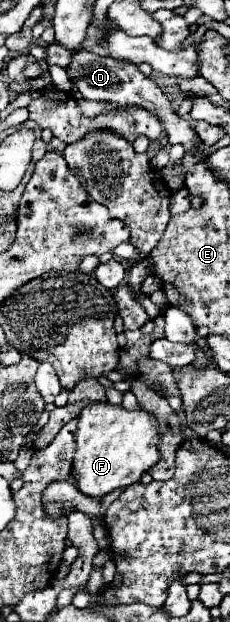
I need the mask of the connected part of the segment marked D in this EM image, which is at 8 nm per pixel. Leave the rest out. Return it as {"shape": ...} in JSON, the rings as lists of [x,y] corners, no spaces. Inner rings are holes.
{"shape":[[[76,49],[72,53],[72,61],[66,67],[66,73],[70,77],[70,83],[78,89],[76,93],[84,99],[102,99],[102,101],[112,101],[118,105],[138,105],[142,109],[148,109],[152,115],[162,119],[162,127],[168,135],[168,143],[182,143],[186,147],[186,151],[198,147],[198,137],[194,133],[194,129],[190,127],[190,123],[186,119],[180,119],[174,109],[172,103],[168,101],[168,97],[160,91],[160,87],[156,87],[156,83],[142,75],[138,71],[138,67],[130,61],[124,59],[112,59],[112,57],[102,57],[94,51],[88,49]]]}

